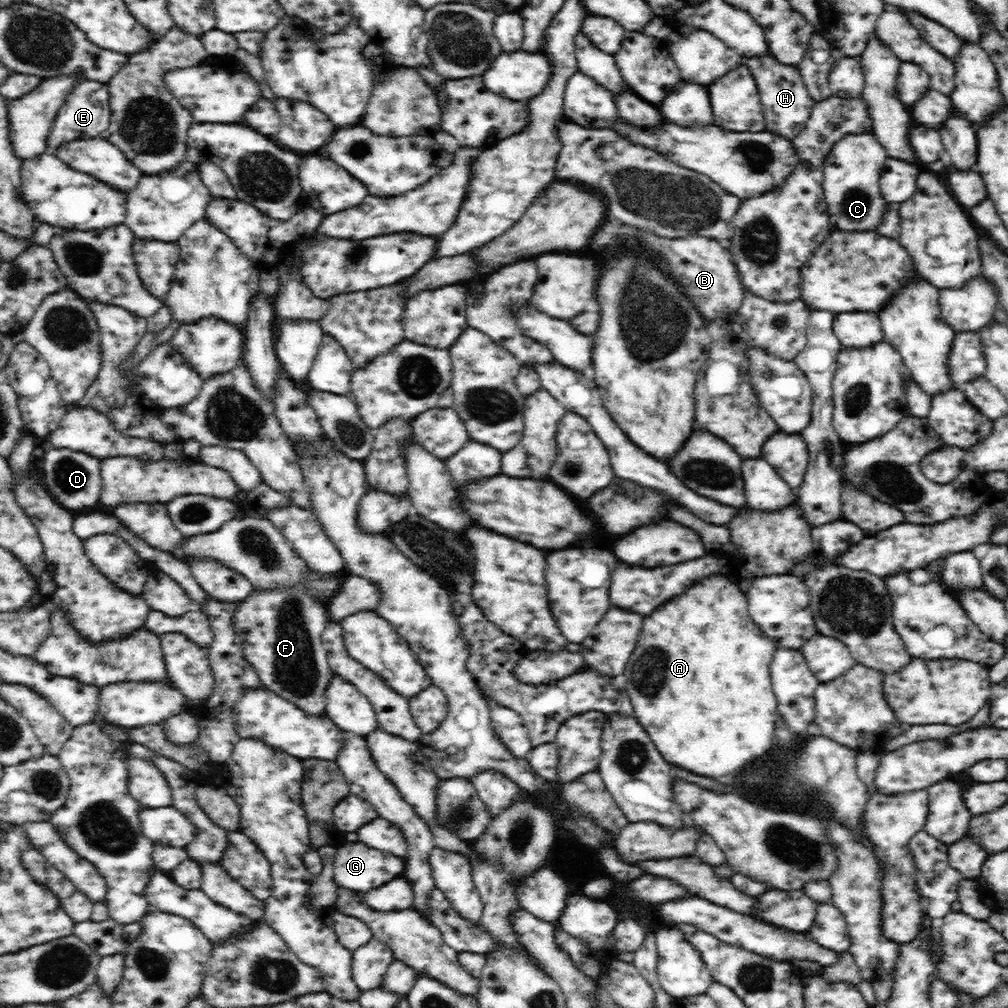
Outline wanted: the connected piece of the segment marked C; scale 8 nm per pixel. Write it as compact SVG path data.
M873 132L870 134L856 133L854 136L848 133L836 141L824 159L822 182L824 200L828 205L828 215L831 220L831 231L866 232L877 230L880 220L883 220L889 209L889 202L882 198L879 187L880 170L884 160L886 160L886 152Z

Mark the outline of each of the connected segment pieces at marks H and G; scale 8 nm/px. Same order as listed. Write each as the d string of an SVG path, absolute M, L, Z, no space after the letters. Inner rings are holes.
M772 54L744 58L744 63L757 84L764 111L765 131L792 141L804 130L815 106L815 100L810 96L799 70L795 65L782 64Z
M362 842L344 844L334 856L334 880L356 892L366 892L404 874L404 860L368 848Z

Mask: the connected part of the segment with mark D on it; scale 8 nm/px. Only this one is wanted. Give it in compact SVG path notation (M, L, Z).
M49 448L40 462L40 482L60 506L79 512L88 512L89 508L98 502L102 492L100 462L101 459L84 452L76 452L67 448Z

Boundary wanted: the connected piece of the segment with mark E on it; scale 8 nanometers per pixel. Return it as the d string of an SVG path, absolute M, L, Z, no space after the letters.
M84 79L84 84L80 84L80 88L76 88L76 90L72 90L72 96L68 96L68 100L64 102L64 106L56 115L56 120L53 120L54 126L52 126L47 138L48 146L59 148L63 144L72 142L72 140L96 138L96 136L100 136L102 130L108 128L110 116L107 83Z

